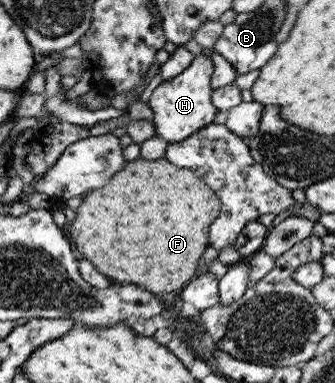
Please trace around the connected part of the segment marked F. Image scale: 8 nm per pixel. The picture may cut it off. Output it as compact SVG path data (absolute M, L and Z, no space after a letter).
M137 159L111 177L111 181L91 191L81 207L77 219L71 225L71 239L77 251L89 259L99 273L113 277L123 283L139 283L153 293L177 291L189 283L201 261L201 255L209 247L209 225L221 213L221 202L217 194L193 171L169 163L167 159L149 161Z

